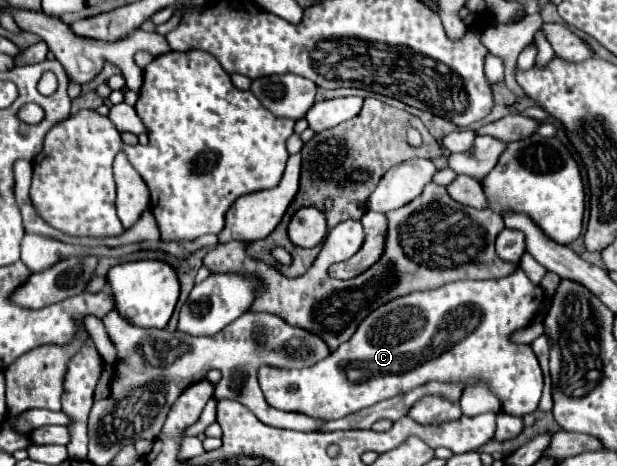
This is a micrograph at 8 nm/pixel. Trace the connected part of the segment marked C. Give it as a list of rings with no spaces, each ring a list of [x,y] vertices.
[[[521,268],[497,280],[461,280],[445,284],[437,290],[411,292],[373,310],[361,322],[353,338],[349,342],[343,342],[335,352],[329,354],[329,358],[323,358],[315,366],[301,370],[263,366],[259,370],[259,384],[267,404],[277,410],[305,412],[313,418],[337,420],[361,408],[373,406],[385,398],[405,394],[427,382],[459,382],[463,388],[471,388],[483,382],[489,392],[497,394],[501,400],[501,410],[505,414],[521,418],[529,412],[535,412],[541,398],[543,374],[531,344],[517,344],[511,340],[511,336],[513,332],[523,330],[533,322],[543,300],[543,288],[533,284]]]

